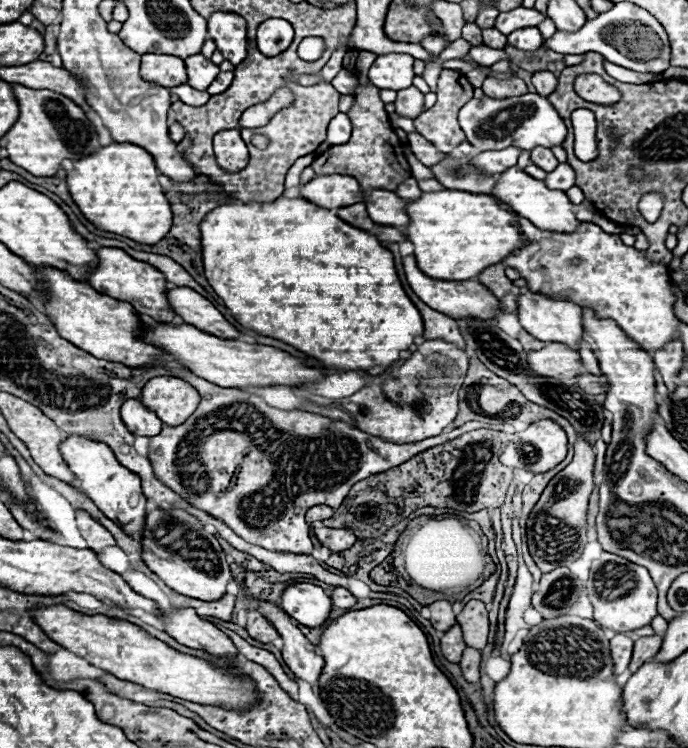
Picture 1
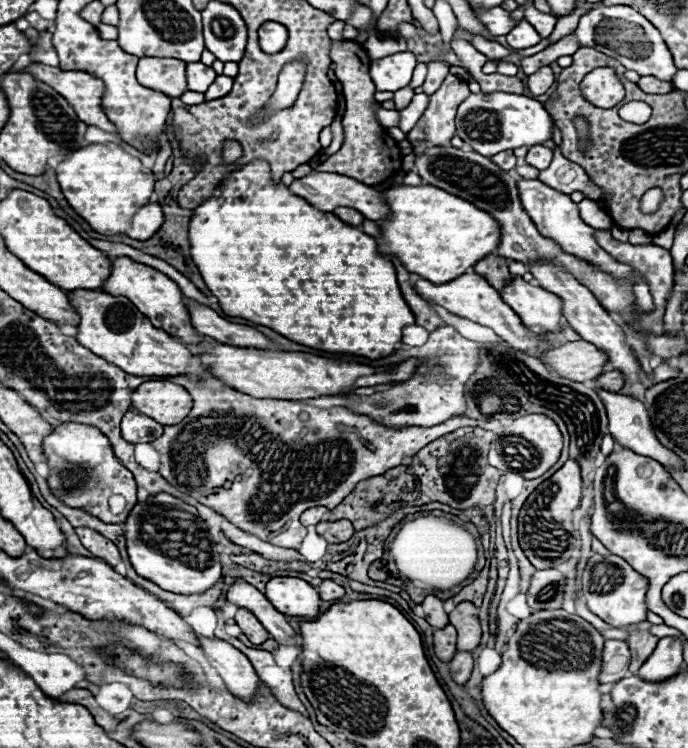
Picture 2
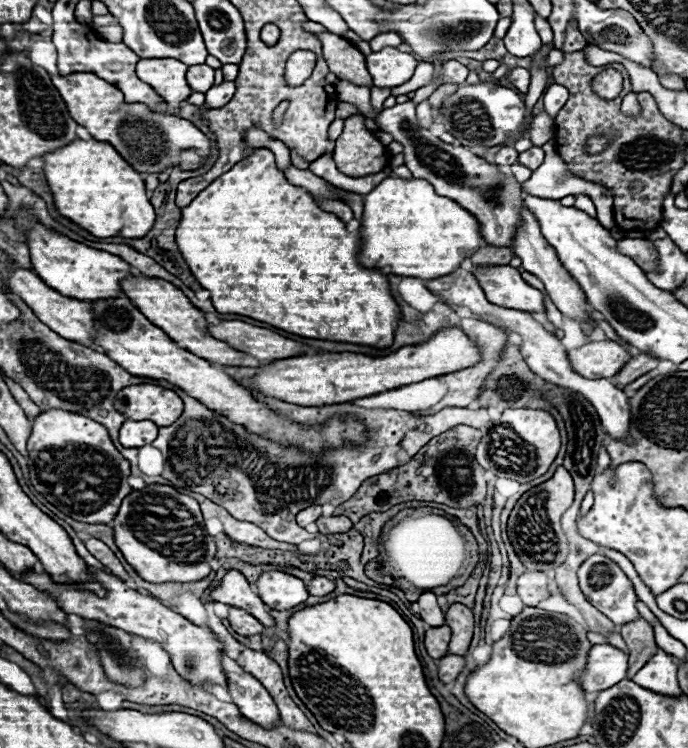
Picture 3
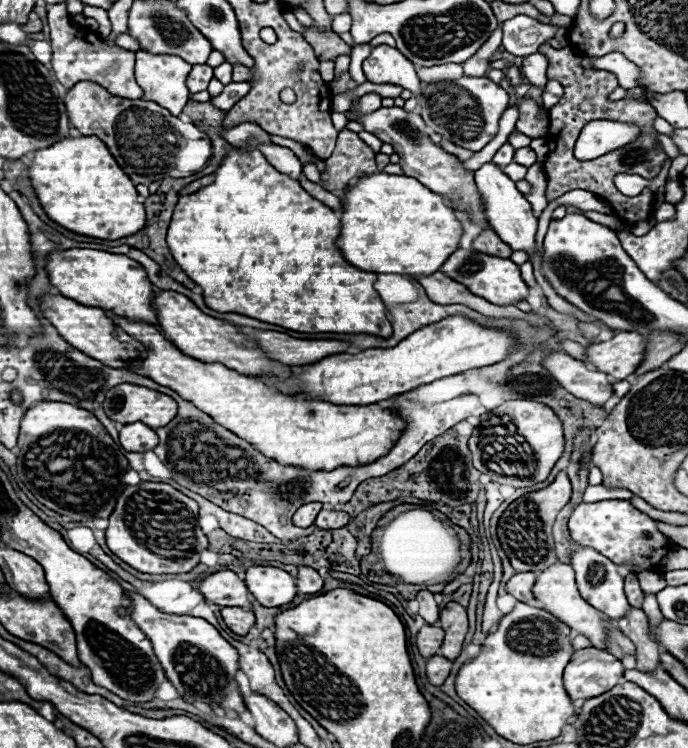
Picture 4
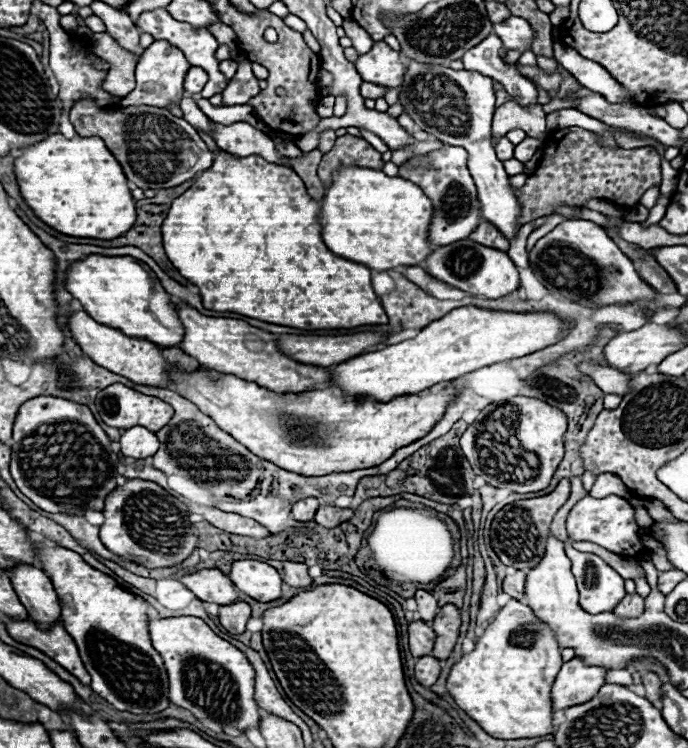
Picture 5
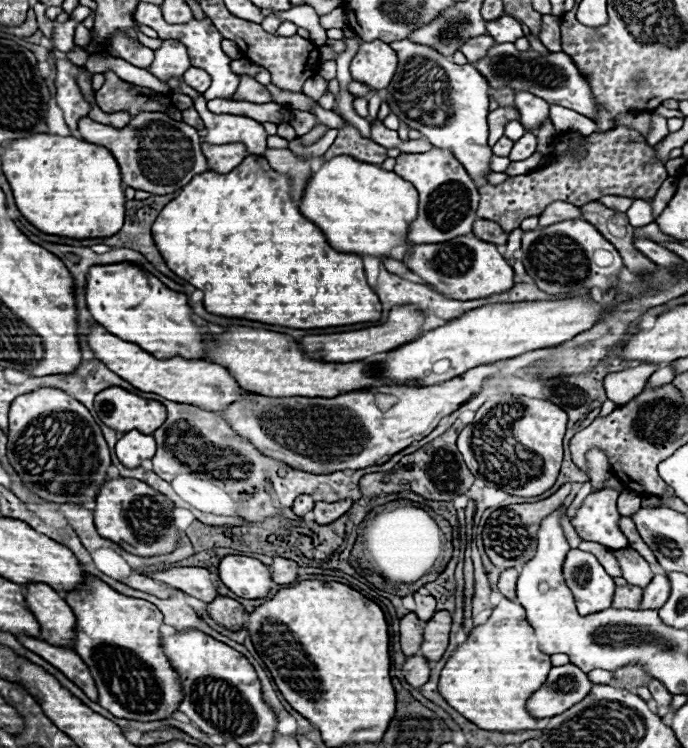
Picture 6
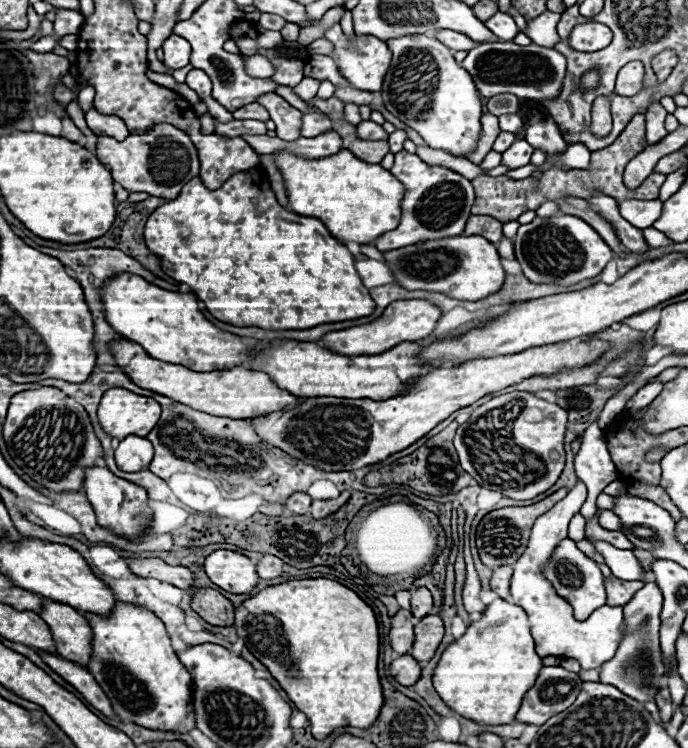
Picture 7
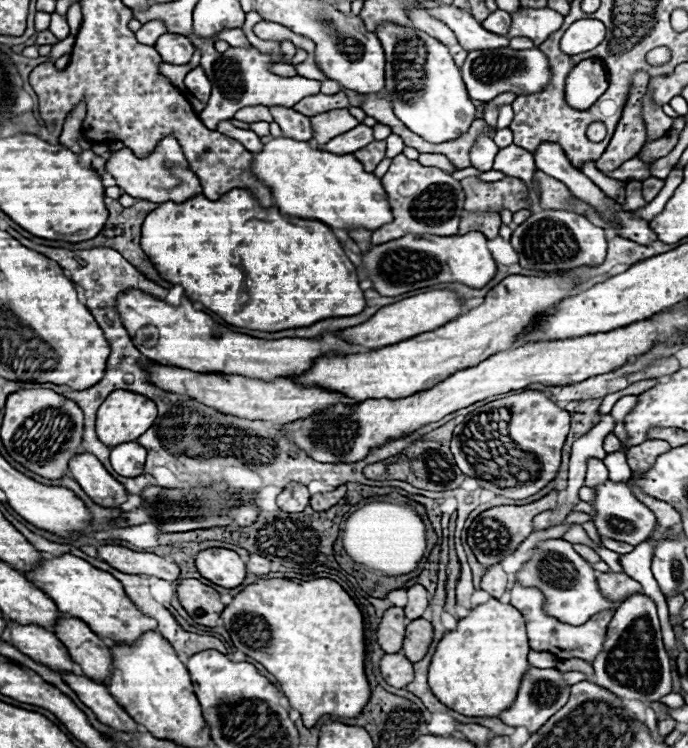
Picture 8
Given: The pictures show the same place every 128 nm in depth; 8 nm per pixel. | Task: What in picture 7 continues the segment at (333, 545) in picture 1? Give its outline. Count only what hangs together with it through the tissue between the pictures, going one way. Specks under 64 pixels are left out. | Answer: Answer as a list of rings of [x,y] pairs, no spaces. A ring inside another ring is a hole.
[[[344,490],[344,492],[342,492],[338,498],[334,498],[334,500],[314,500],[312,506],[310,506],[310,514],[312,514],[314,518],[324,518],[324,516],[336,512],[340,506],[344,506],[348,498],[350,498],[350,492]]]

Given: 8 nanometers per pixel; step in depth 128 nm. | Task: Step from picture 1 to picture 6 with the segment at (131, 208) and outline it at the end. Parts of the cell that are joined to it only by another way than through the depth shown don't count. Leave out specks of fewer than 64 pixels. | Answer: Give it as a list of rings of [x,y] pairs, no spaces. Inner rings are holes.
[[[28,136],[26,140],[10,140],[2,152],[2,172],[10,182],[16,208],[20,214],[44,234],[64,238],[106,238],[118,232],[124,224],[124,190],[120,168],[114,156],[96,144],[76,140],[72,136]]]

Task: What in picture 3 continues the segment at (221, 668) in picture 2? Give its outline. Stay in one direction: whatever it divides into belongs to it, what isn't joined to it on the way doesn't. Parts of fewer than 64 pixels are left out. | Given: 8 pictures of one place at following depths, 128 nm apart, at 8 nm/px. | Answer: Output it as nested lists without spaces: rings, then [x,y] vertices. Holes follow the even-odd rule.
[[[228,674],[228,690],[240,712],[248,720],[254,720],[254,724],[262,724],[262,728],[276,728],[282,722],[272,696],[250,674]]]

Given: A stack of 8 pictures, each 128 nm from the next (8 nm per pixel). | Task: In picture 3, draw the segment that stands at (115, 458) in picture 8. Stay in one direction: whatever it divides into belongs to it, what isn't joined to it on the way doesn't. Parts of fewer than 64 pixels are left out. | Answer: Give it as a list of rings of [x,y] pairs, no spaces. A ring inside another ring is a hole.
[[[126,420],[120,428],[120,444],[124,448],[142,448],[158,436],[158,426],[150,420]]]

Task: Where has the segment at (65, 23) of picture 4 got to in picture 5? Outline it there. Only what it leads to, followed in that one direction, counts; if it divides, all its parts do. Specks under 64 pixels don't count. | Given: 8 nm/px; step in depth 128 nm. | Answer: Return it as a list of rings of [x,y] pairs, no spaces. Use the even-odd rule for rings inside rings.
[[[42,4],[38,16],[40,16],[42,24],[46,26],[46,30],[50,34],[50,68],[52,68],[52,72],[54,72],[58,84],[60,84],[60,94],[58,96],[60,96],[60,100],[64,104],[64,112],[70,112],[68,108],[74,106],[74,100],[82,100],[82,96],[94,96],[94,102],[98,104],[98,108],[108,106],[114,100],[114,96],[100,88],[106,72],[104,70],[96,70],[92,64],[88,64],[88,58],[84,54],[84,52],[90,52],[90,42],[88,40],[80,40],[82,52],[76,54],[74,46],[70,44],[70,34],[64,32],[60,22],[58,22],[60,14],[56,12],[56,8],[50,8],[48,4]]]

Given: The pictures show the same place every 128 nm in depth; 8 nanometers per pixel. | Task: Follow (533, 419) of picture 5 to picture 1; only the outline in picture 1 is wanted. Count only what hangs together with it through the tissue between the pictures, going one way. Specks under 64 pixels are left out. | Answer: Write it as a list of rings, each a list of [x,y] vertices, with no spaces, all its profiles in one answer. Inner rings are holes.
[[[538,420],[526,428],[522,446],[514,444],[514,448],[518,448],[518,460],[526,464],[526,470],[542,474],[564,460],[566,444],[566,432],[554,420]]]

